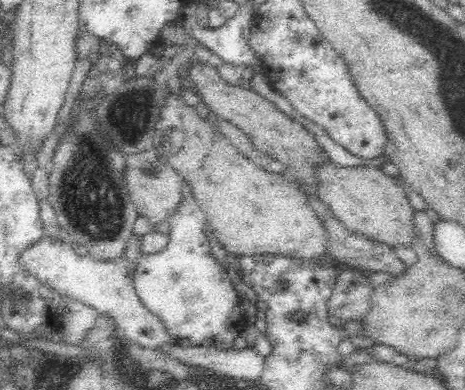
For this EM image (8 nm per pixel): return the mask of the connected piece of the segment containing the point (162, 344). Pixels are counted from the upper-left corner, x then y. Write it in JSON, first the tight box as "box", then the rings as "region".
{"box":[23,238,178,354],"region":[[[46,238],[36,248],[30,248],[24,254],[23,263],[32,272],[37,272],[42,280],[51,284],[61,294],[69,294],[72,298],[83,300],[99,312],[102,310],[109,312],[116,319],[117,336],[124,336],[142,348],[156,349],[168,352],[168,354],[171,354],[178,346],[178,338],[168,331],[164,321],[138,296],[136,286],[126,270],[125,263],[97,262],[88,258],[84,253],[82,256],[76,254],[72,244],[68,241],[64,244],[63,242],[51,244],[47,242]]]}

